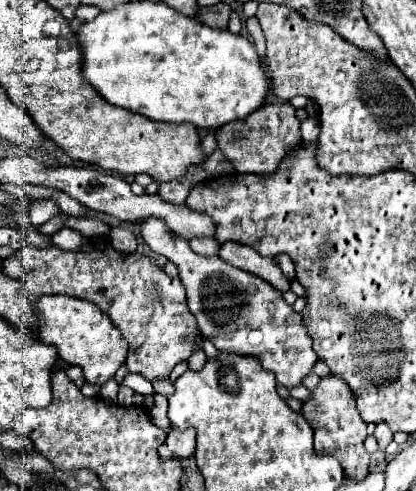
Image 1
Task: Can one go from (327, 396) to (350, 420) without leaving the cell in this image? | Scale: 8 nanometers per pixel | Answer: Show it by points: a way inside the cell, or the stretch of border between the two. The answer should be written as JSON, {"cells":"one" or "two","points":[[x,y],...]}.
{"cells":"one","points":[[339,405]]}

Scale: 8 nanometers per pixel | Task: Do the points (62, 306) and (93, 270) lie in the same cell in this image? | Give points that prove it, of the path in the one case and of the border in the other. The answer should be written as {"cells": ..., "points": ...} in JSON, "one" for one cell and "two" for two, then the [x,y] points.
{"cells":"two","points":[[35,302],[42,295],[62,294],[82,298],[87,302],[94,303],[95,306],[100,307],[120,330],[122,337],[127,341],[127,354]]}

